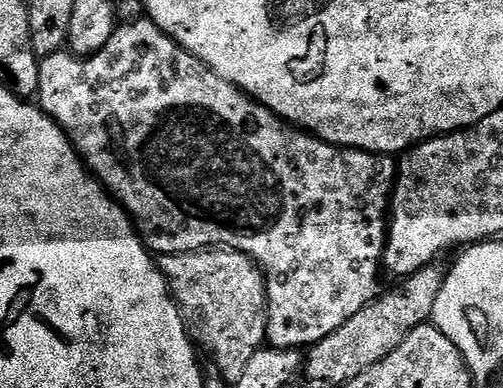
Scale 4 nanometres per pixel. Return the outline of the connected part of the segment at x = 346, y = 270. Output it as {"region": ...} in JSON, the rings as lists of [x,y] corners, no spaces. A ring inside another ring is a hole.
{"region":[[[142,17],[122,22],[111,41],[107,41],[107,45],[103,45],[103,49],[99,49],[94,55],[78,57],[72,51],[62,49],[44,56],[39,65],[39,89],[35,99],[41,110],[56,119],[64,128],[88,170],[101,180],[128,212],[150,252],[158,256],[174,255],[184,251],[198,251],[200,247],[220,245],[242,251],[256,259],[258,266],[263,268],[266,274],[265,284],[269,293],[268,346],[308,348],[323,341],[323,337],[331,337],[335,329],[342,327],[351,317],[355,317],[355,313],[359,313],[359,309],[363,309],[371,300],[382,294],[381,275],[383,276],[387,244],[387,212],[391,207],[391,196],[399,174],[394,156],[359,151],[356,147],[337,147],[280,119],[270,107],[264,107],[253,96],[246,95],[220,72],[182,47],[168,32],[153,23],[152,19]]]}

